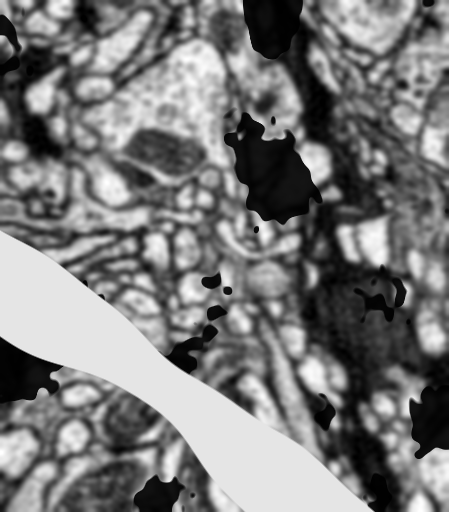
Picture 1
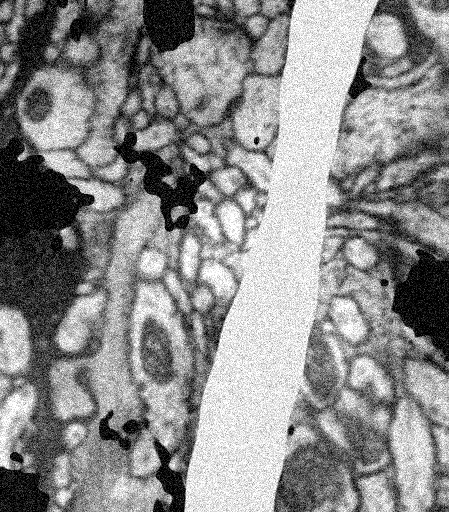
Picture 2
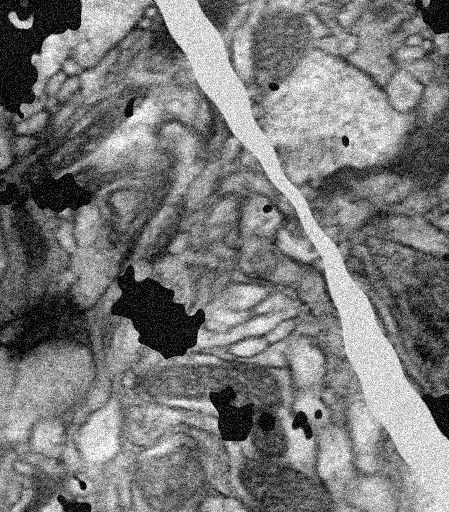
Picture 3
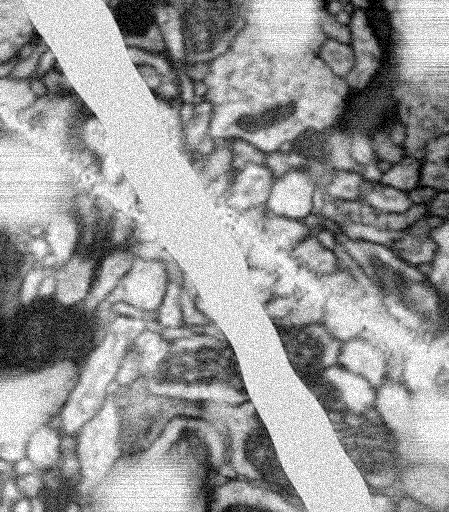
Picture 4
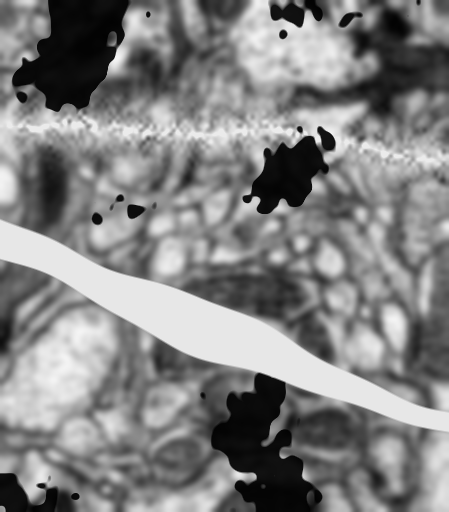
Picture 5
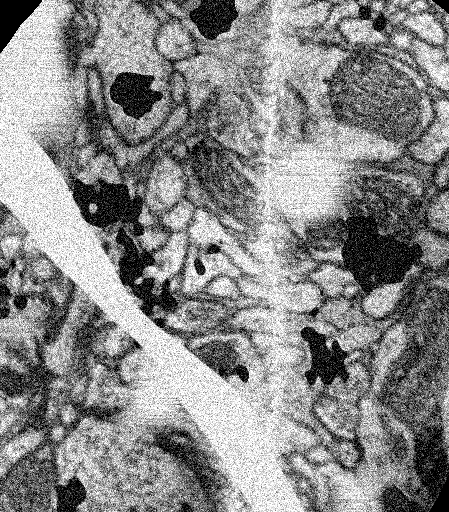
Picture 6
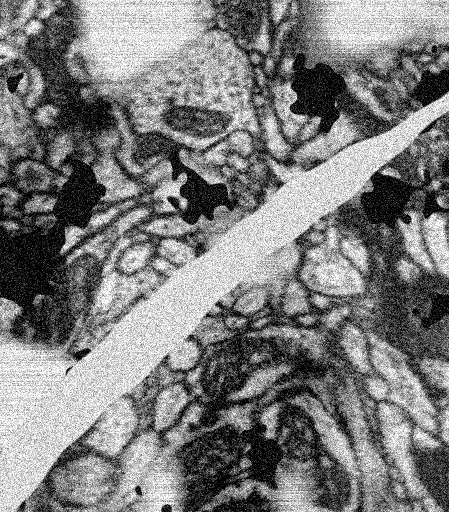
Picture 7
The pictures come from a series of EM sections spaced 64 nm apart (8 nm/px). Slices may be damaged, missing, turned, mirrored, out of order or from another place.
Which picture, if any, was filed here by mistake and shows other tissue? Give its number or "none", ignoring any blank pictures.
none

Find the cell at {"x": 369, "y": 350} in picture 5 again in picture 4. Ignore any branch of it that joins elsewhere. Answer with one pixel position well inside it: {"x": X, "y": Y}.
{"x": 394, "y": 404}

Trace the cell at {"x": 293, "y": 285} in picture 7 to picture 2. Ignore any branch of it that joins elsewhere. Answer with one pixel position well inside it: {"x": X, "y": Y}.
{"x": 161, "y": 360}

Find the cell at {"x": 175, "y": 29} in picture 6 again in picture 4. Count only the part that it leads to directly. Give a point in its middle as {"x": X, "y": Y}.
{"x": 43, "y": 446}

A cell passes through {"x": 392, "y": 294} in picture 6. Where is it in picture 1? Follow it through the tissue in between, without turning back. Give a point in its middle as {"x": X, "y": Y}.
{"x": 13, "y": 450}

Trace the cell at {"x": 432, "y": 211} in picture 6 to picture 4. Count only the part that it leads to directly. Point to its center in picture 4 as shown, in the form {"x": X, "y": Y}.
{"x": 426, "y": 483}

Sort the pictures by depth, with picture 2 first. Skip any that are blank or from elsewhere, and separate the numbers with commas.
2, 1, 7, 4, 3, 6, 5

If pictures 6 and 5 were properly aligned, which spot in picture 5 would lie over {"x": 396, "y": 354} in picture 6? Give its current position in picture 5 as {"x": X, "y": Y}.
{"x": 441, "y": 291}

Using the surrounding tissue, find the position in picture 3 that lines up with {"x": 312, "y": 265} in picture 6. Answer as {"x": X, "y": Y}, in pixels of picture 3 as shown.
{"x": 284, "y": 394}

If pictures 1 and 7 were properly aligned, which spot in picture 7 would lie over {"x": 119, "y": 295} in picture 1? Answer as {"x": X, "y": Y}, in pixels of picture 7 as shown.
{"x": 138, "y": 266}

